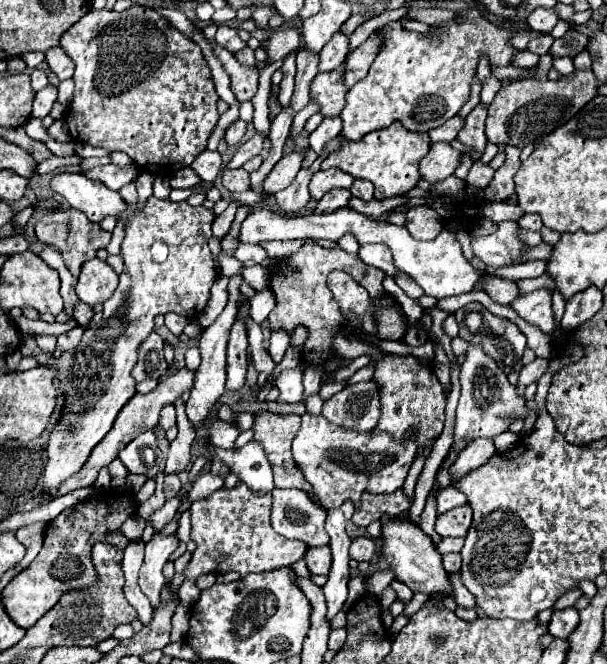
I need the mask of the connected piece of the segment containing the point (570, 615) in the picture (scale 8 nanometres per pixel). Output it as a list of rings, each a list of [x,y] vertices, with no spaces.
[[[566,608],[560,612],[554,612],[550,624],[548,624],[548,632],[554,638],[568,638],[570,632],[580,624],[580,616],[576,608]]]

